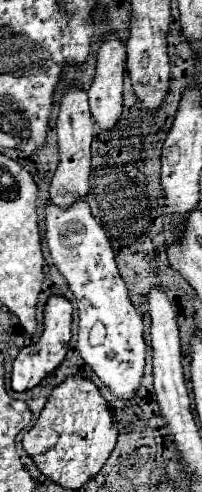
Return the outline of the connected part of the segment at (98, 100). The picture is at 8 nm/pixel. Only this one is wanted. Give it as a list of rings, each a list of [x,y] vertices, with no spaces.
[[[111,35],[99,49],[97,73],[89,95],[89,109],[95,123],[103,131],[117,129],[123,113],[123,69],[125,69],[125,47]]]

